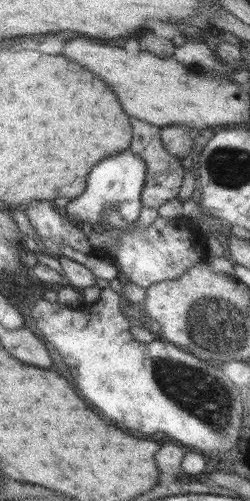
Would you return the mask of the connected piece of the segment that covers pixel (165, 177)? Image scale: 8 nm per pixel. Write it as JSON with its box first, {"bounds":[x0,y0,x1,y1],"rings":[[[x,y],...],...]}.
{"bounds":[128,117,183,208],"rings":[[[129,117],[129,125],[132,129],[132,138],[128,151],[135,157],[138,157],[144,163],[145,179],[143,187],[140,191],[140,200],[143,207],[158,208],[166,201],[175,198],[181,187],[181,179],[183,179],[183,167],[180,159],[175,155],[171,155],[162,144],[160,136],[160,128],[151,125],[145,121]]]}

